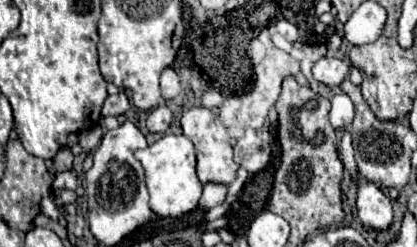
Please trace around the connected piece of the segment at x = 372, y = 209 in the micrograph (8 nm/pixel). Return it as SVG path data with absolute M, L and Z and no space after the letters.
M361 181L357 195L357 215L365 227L385 231L393 223L391 199L375 183Z

